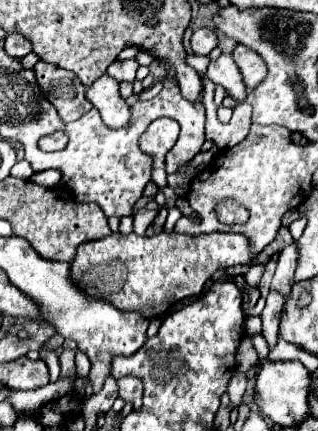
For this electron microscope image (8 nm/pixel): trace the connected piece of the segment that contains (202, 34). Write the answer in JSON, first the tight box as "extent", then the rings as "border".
{"extent":[190,28,216,54],"border":[[[198,28],[194,30],[192,38],[190,38],[192,50],[194,54],[210,54],[210,50],[216,46],[216,34],[210,28]]]}

